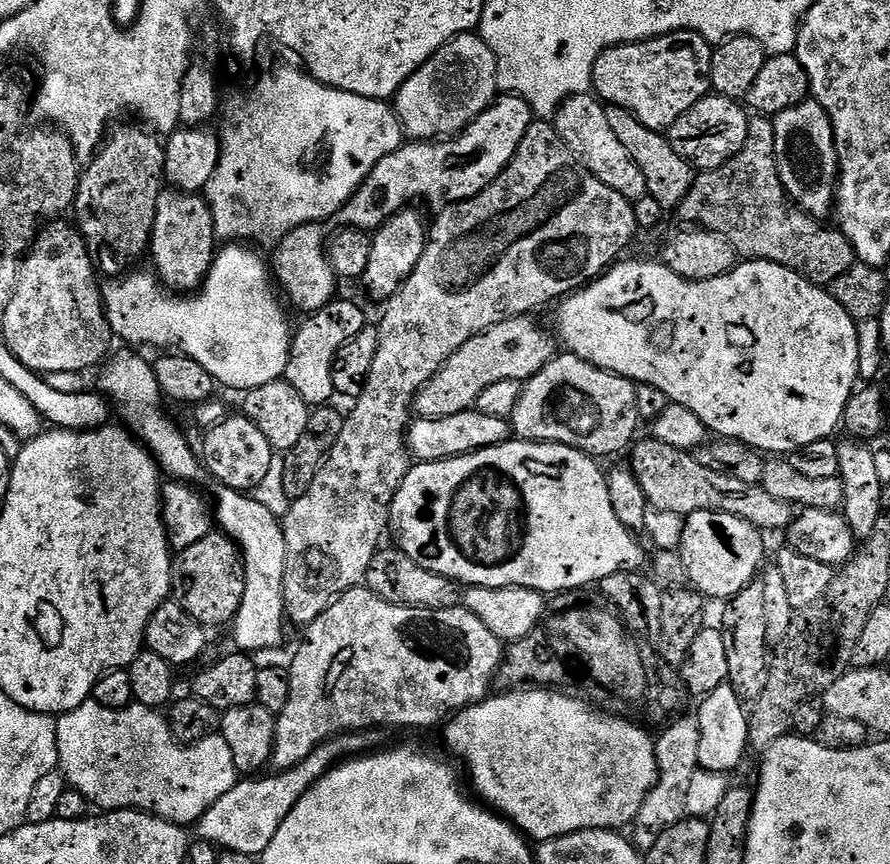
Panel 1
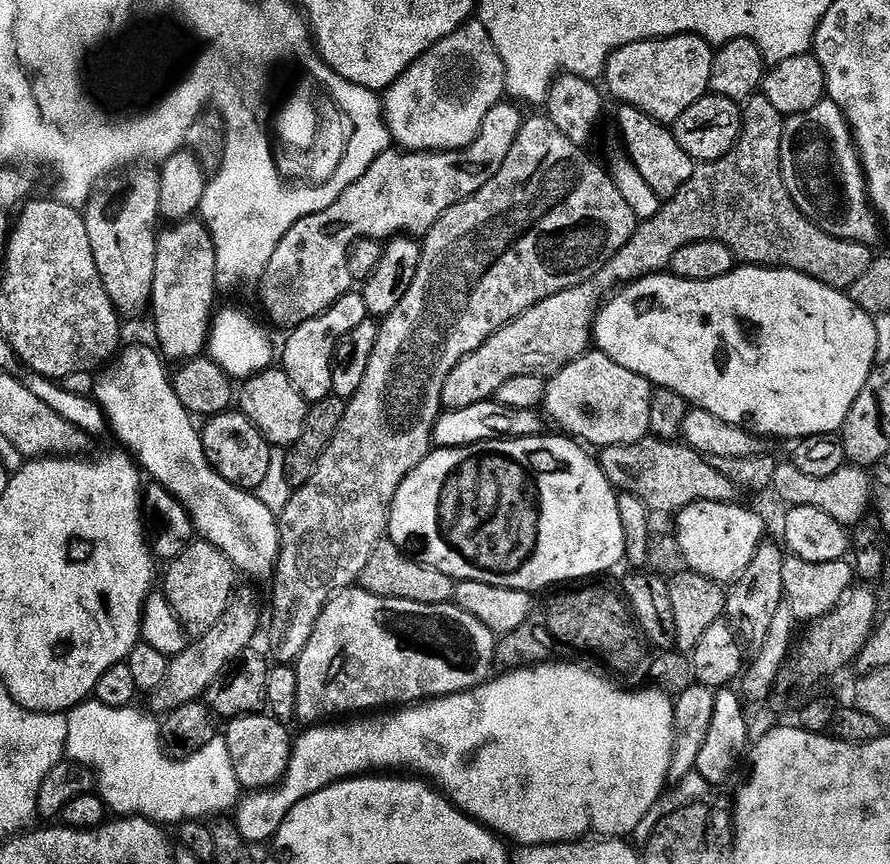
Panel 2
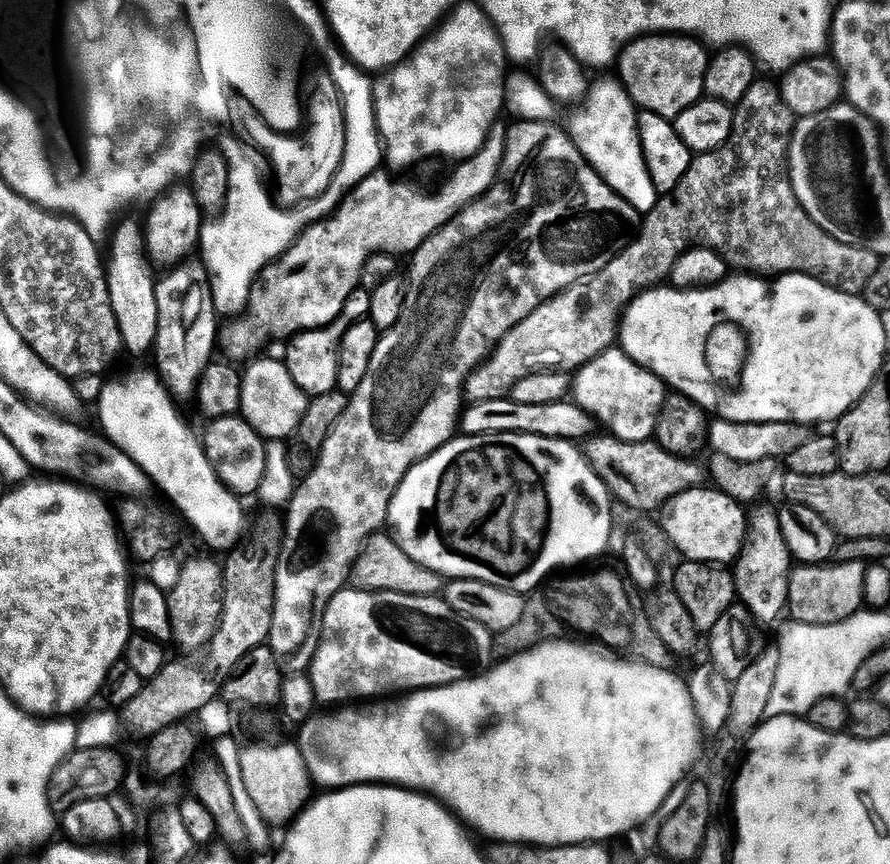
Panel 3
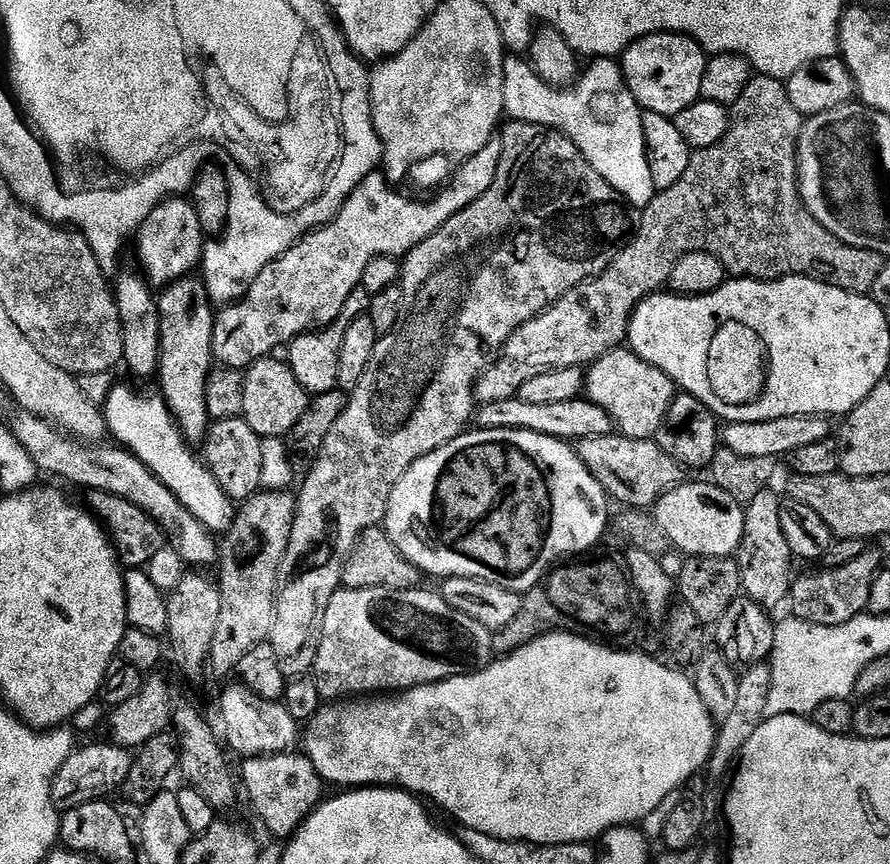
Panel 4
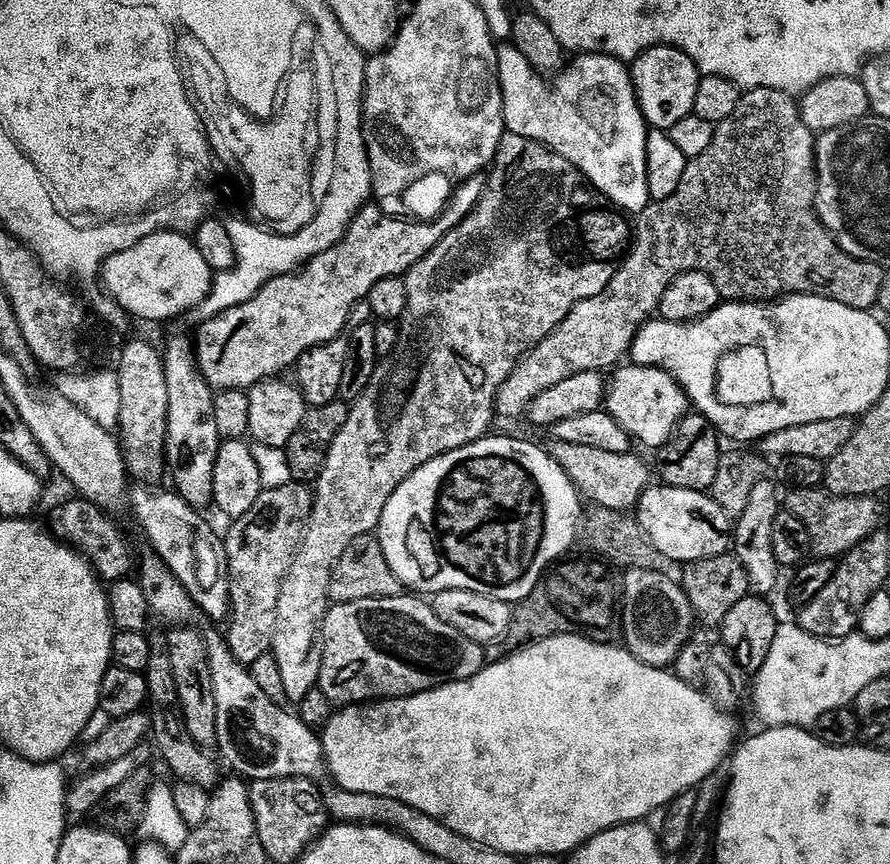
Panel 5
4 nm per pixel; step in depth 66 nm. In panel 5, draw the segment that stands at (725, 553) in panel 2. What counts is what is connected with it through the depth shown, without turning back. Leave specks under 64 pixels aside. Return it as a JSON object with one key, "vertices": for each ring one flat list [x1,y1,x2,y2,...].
{"vertices":[[679,486,654,487,645,488,640,497,638,517,657,549,681,562,689,562,705,556,722,555,733,547,729,517,707,491]]}

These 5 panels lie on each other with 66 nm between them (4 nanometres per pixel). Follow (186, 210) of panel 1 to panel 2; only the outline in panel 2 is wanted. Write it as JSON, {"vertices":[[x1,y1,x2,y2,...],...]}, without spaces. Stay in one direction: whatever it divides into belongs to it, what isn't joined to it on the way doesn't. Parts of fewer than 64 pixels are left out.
{"vertices":[[184,222,175,228,177,230,161,229,157,233,150,308,156,320,161,355,171,363,182,364,201,357,207,349,216,310,216,284,219,284,220,277,211,233,198,222]]}

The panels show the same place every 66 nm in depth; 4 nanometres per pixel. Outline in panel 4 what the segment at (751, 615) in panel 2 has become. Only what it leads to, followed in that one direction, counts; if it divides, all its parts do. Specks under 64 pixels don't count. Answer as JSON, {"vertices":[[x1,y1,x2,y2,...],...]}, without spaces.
{"vertices":[[766,487,757,494,753,500,747,501,744,508,744,533,742,534,742,542,738,553,738,563,740,566,740,578,743,595,747,599,753,600,756,604,761,604,765,610,773,610,780,603,787,601,790,596,790,589,794,579,792,573,792,564,794,565,794,557,790,546,786,542,786,534,782,534,782,518,780,517,781,497,778,498,772,493,771,487]]}

